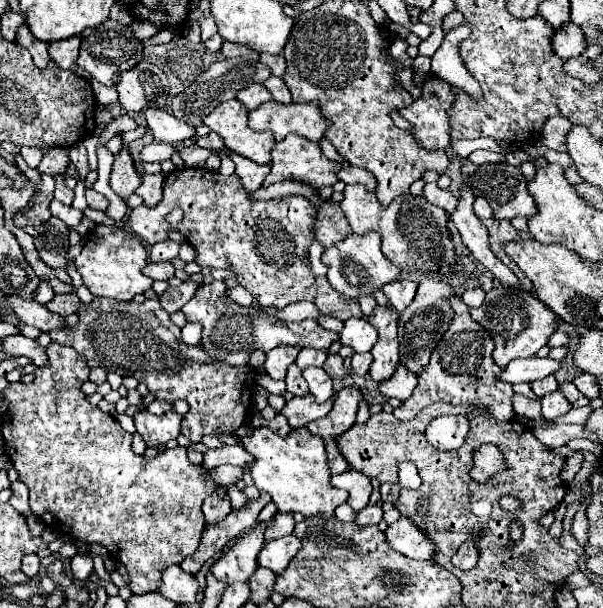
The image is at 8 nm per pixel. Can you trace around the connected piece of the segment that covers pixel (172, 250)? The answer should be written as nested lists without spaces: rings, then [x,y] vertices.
[[[160,241],[160,243],[152,245],[150,261],[154,261],[154,263],[172,261],[174,257],[178,257],[178,249],[180,249],[180,243],[176,243],[176,241]]]

